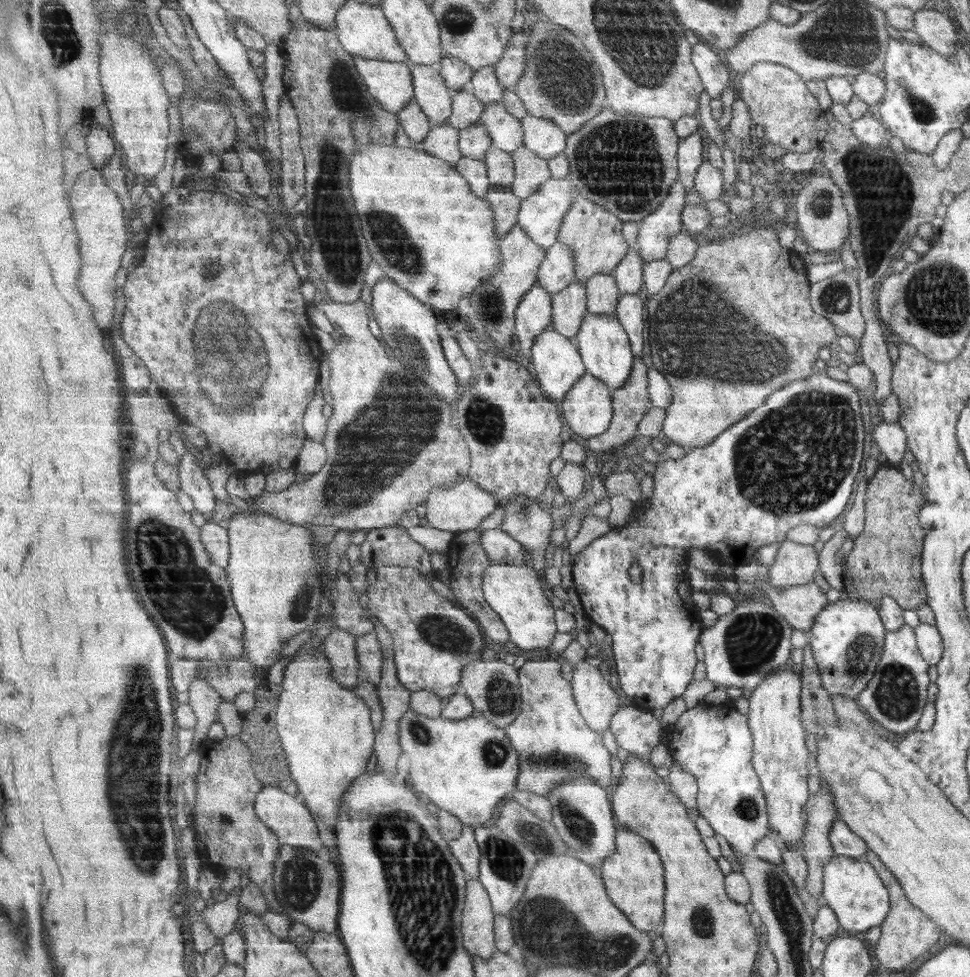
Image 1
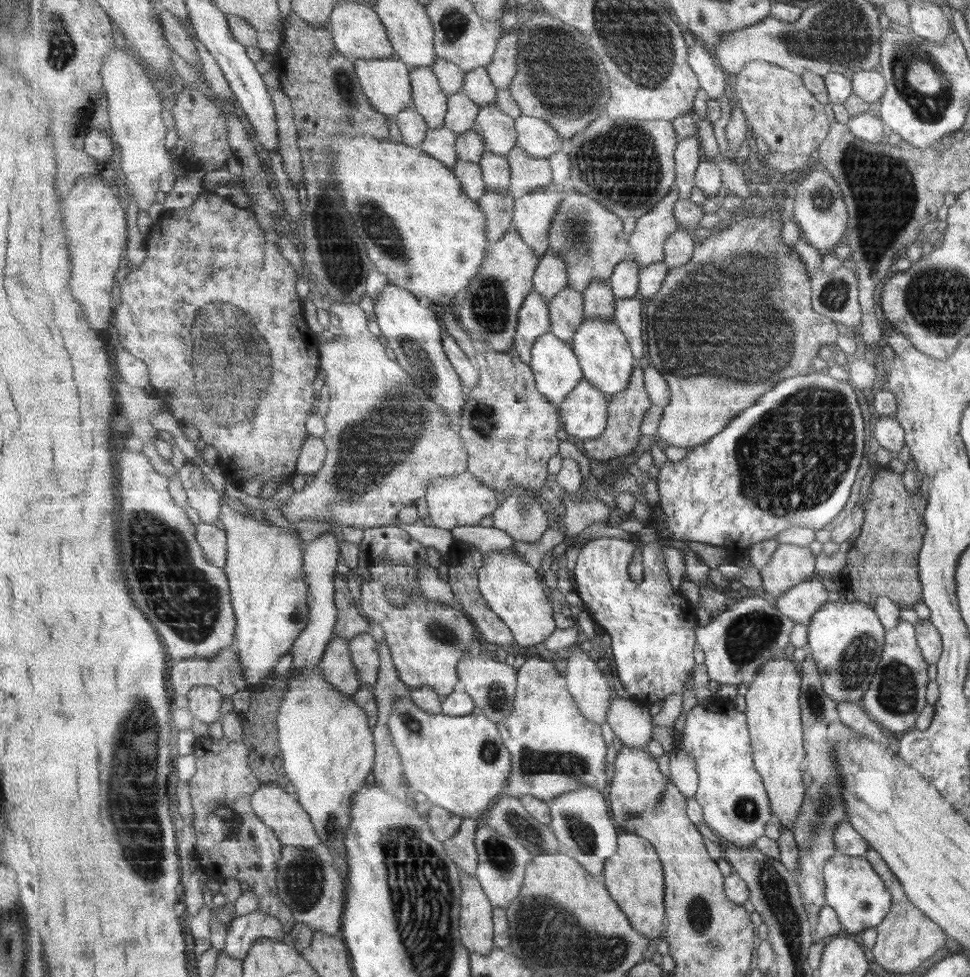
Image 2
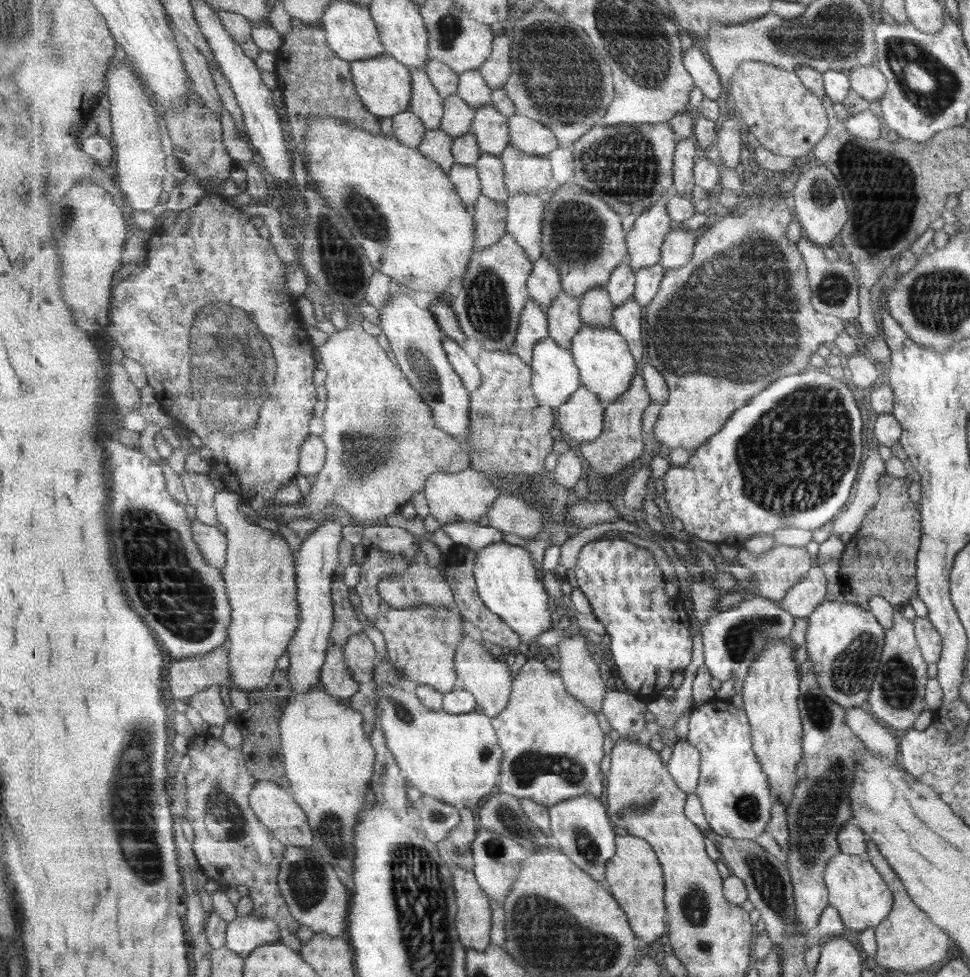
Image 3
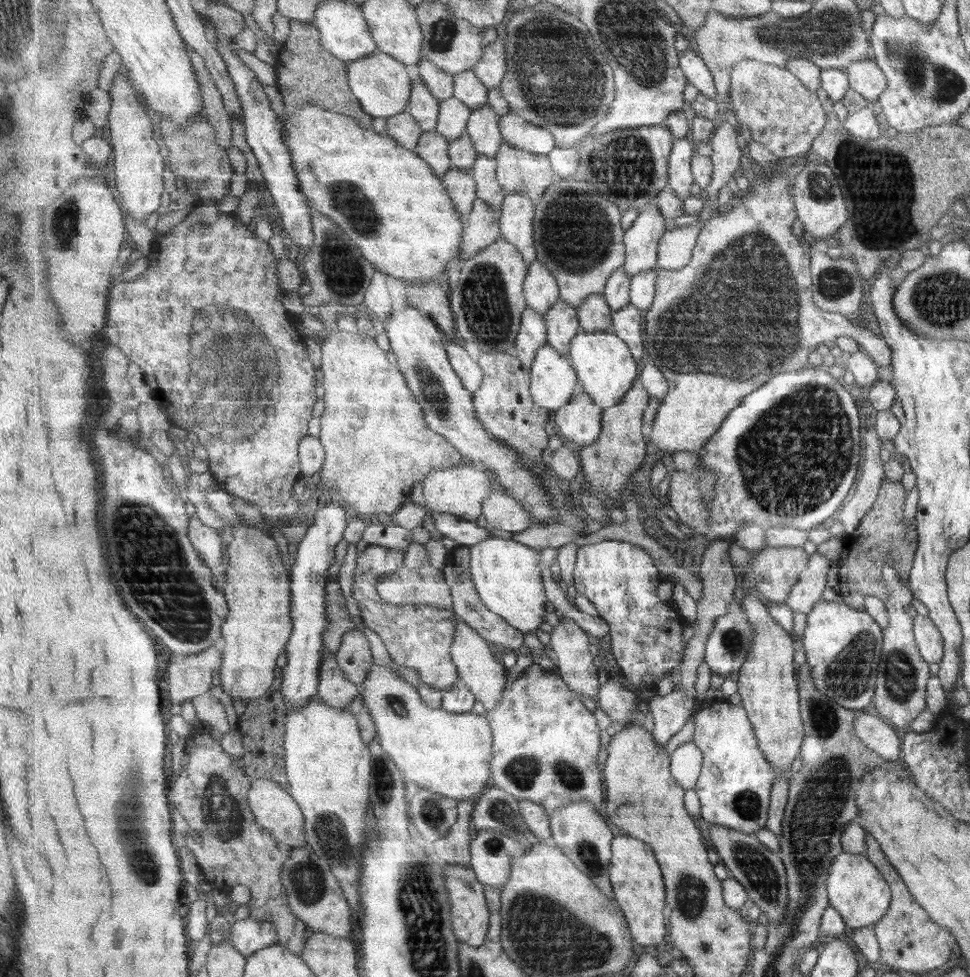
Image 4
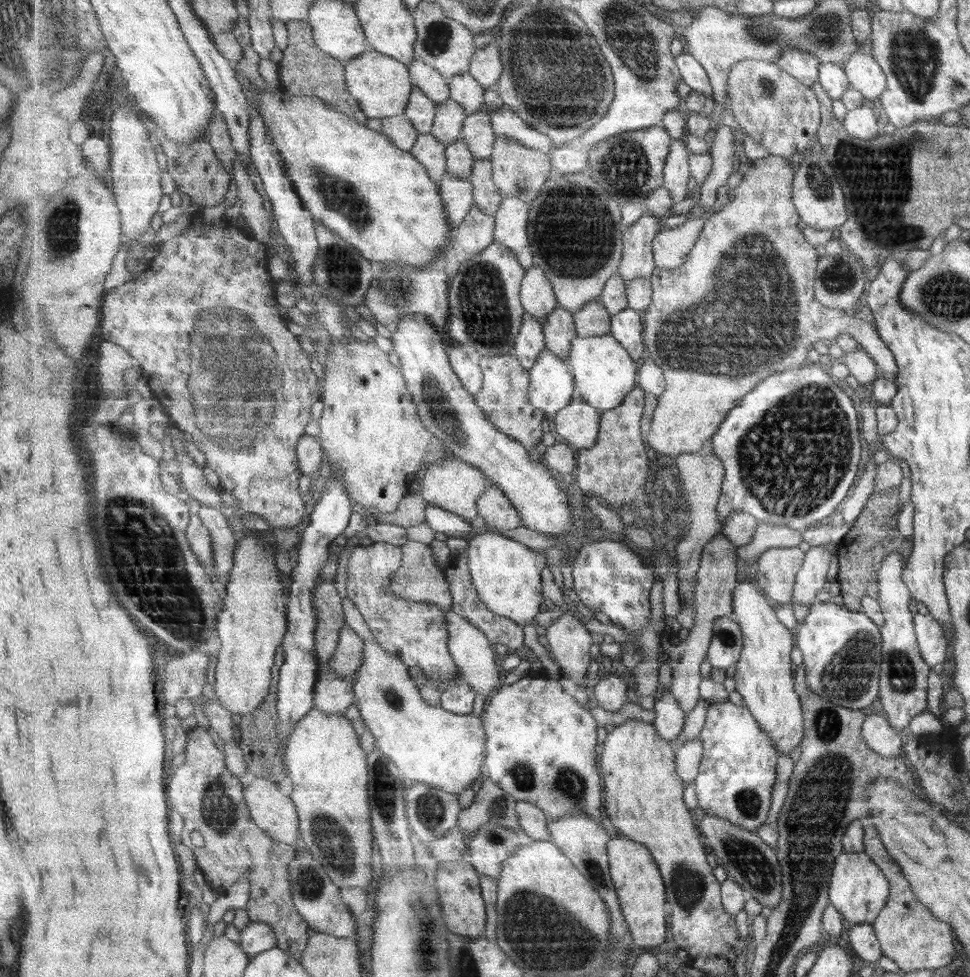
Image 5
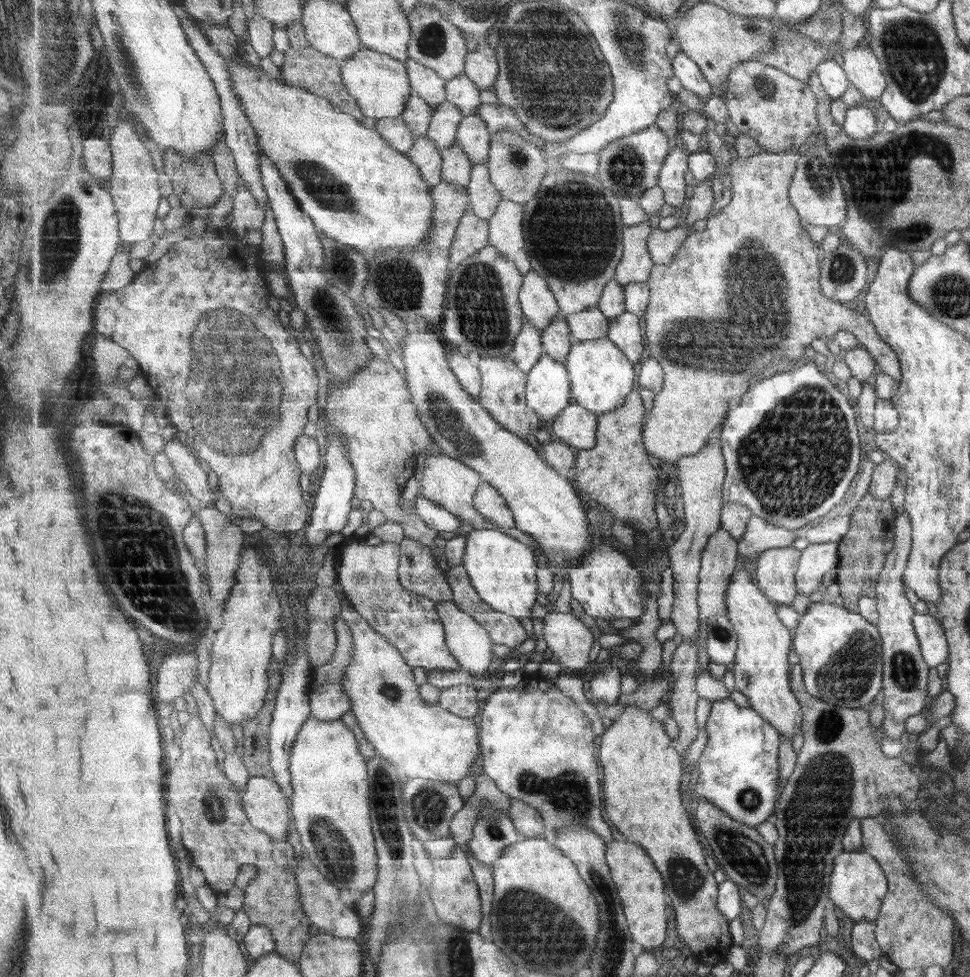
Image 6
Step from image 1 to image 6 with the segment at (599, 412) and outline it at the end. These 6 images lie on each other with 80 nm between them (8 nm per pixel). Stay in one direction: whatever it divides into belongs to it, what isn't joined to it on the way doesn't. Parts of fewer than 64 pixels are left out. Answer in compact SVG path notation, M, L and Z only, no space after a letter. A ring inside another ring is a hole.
M572 402L552 423L558 440L580 450L595 448L598 435L598 417L587 407Z

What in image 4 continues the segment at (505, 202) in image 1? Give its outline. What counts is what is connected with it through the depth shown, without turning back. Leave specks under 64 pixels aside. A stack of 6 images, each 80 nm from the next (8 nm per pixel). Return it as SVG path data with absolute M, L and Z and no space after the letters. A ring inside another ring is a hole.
M483 199L474 202L472 213L465 222L462 261L473 258L502 236L501 217L502 211L496 211Z

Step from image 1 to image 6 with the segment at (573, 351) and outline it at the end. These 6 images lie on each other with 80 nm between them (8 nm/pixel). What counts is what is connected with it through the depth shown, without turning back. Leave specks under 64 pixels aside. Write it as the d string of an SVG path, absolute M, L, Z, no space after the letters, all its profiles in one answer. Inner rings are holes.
M544 353L528 374L527 399L542 420L552 422L559 417L573 402L567 366Z

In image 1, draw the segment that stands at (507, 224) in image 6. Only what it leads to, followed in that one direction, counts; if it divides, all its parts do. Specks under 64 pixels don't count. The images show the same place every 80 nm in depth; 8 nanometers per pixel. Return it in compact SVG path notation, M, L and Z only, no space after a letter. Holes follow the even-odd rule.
M552 178L527 200L522 200L518 222L541 250L556 245L575 193L569 178Z

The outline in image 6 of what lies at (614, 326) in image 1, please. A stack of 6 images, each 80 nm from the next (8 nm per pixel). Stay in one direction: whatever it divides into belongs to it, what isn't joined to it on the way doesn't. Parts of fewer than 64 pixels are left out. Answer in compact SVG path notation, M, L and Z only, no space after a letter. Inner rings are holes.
M607 336L588 341L574 340L565 363L572 380L573 402L587 407L597 417L624 405L635 388L635 368L629 357Z

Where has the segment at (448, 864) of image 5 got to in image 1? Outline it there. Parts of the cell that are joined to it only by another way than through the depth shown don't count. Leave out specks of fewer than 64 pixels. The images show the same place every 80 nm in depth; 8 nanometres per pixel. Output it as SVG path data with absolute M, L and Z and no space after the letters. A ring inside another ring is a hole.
M468 879L463 928L465 949L473 958L491 960L498 952L496 945L496 914L484 883Z

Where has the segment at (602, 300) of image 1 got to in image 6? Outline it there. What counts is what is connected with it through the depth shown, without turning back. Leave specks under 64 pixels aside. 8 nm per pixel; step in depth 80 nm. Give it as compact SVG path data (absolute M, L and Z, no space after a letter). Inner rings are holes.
M597 306L566 315L575 340L588 341L608 336L610 320Z

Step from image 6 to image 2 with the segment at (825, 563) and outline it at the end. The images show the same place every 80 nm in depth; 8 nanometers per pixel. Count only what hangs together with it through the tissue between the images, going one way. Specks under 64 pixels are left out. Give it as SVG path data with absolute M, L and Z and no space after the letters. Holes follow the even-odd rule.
M817 573L813 574L811 581L807 581L787 593L778 596L776 607L789 618L792 618L796 624L811 624L821 605L827 600L827 591Z

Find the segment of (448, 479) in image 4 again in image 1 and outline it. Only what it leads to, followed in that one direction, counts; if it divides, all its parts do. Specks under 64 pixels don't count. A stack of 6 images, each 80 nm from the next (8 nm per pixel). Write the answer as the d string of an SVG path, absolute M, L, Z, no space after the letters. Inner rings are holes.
M466 477L451 488L433 489L427 501L426 518L430 527L457 534L479 529L483 520L498 510L501 505L501 500L495 494L481 489L471 478Z

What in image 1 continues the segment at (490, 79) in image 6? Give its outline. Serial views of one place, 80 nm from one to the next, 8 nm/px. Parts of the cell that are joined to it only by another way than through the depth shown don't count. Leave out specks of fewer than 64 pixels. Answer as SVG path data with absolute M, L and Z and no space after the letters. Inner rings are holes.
M525 29L514 32L513 37L509 39L505 54L493 66L496 68L497 76L505 89L515 88L524 75L527 43L529 43L529 35Z

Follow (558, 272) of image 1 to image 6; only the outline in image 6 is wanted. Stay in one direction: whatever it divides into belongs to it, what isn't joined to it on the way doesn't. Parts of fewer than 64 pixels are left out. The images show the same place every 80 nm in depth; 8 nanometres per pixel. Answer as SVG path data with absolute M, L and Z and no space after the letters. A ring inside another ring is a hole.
M533 269L524 276L520 292L520 301L525 316L543 332L555 316L561 313L561 307L546 278Z

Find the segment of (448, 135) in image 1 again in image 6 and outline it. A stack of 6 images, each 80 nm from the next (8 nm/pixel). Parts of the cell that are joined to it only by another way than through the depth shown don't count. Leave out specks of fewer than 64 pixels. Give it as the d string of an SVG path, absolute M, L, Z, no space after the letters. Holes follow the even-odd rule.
M418 137L407 156L418 164L430 188L443 181L443 157L429 137Z

